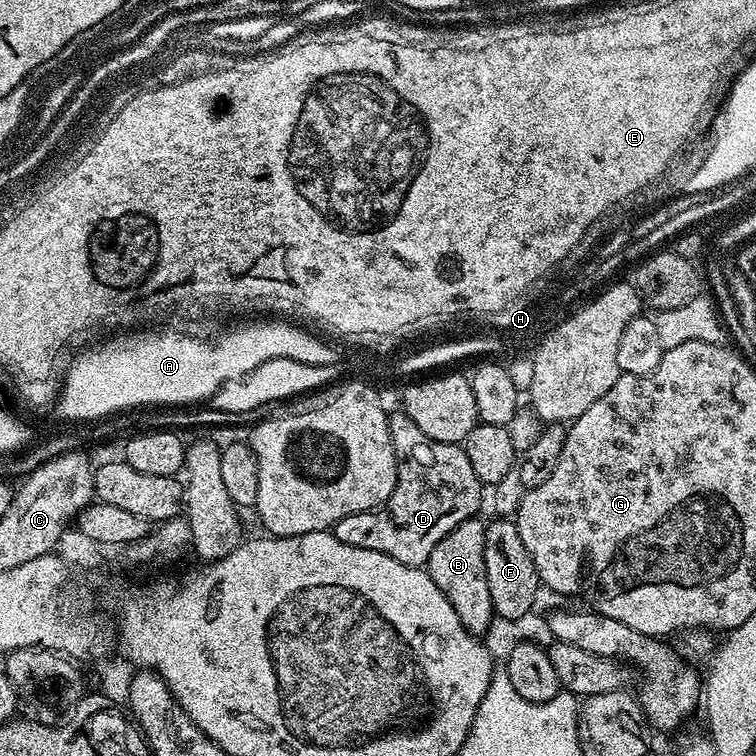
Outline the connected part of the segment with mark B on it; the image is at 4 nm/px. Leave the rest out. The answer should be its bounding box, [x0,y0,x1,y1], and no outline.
[426,518,494,638]

